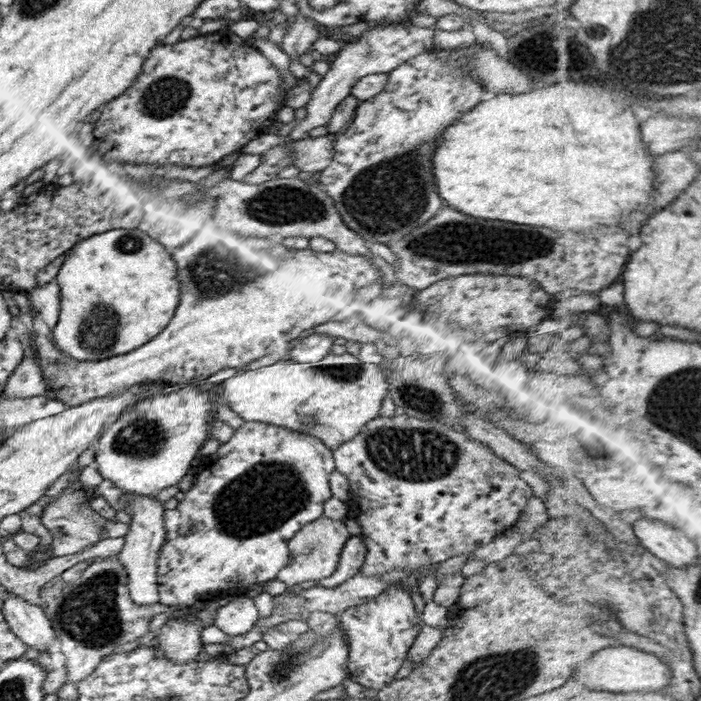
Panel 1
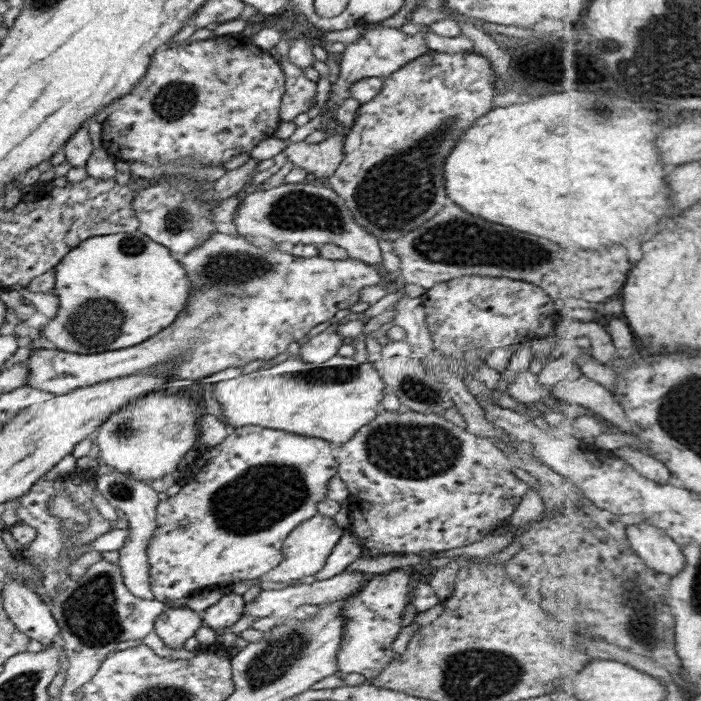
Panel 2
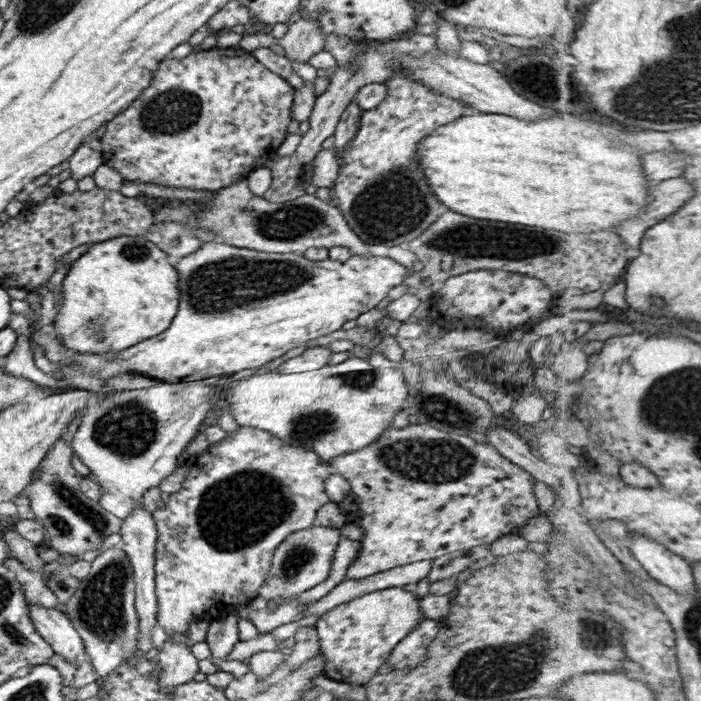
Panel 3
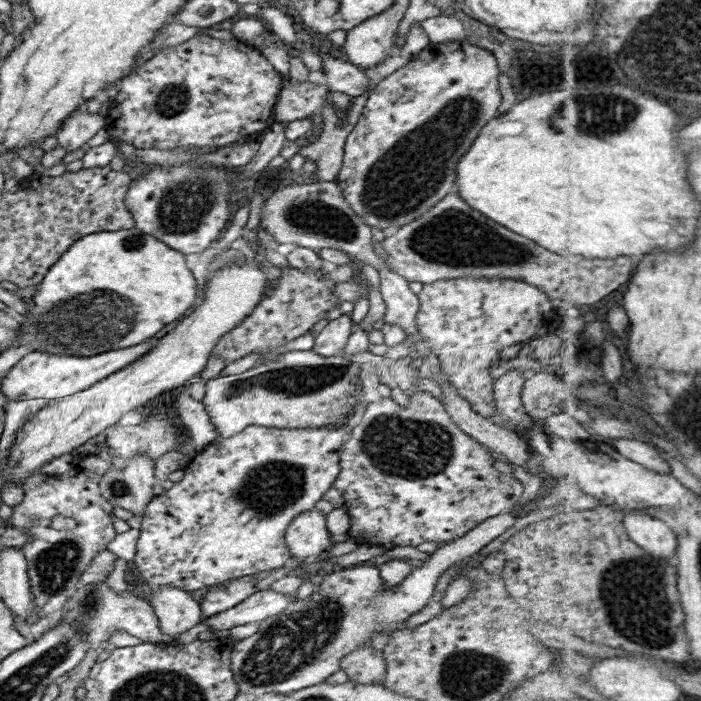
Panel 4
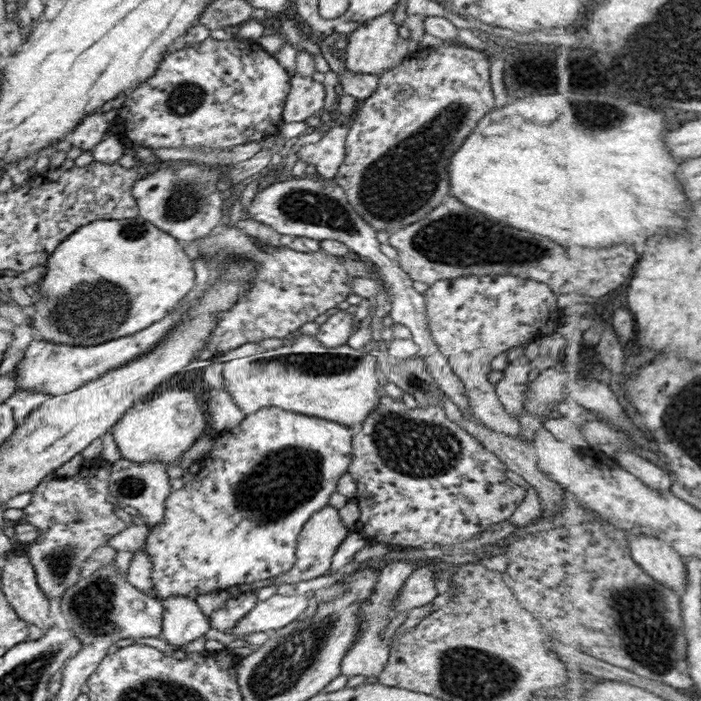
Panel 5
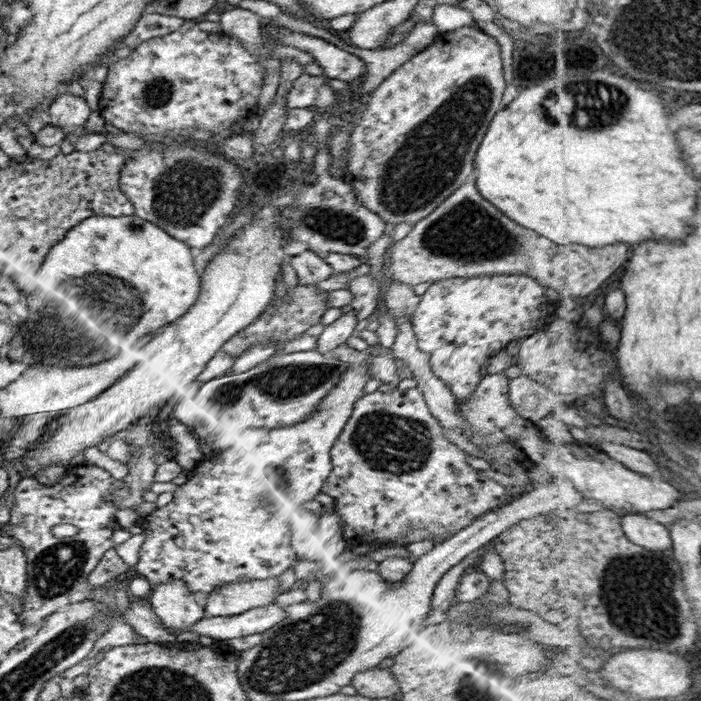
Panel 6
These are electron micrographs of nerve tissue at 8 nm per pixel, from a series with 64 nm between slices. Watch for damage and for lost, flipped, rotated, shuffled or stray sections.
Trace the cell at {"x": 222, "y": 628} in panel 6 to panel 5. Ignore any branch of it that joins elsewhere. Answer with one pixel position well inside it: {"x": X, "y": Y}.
{"x": 274, "y": 613}

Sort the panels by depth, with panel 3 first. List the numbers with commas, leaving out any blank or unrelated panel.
3, 1, 2, 5, 4, 6

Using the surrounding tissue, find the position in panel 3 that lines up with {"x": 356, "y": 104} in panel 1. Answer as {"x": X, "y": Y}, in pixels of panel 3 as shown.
{"x": 356, "y": 115}

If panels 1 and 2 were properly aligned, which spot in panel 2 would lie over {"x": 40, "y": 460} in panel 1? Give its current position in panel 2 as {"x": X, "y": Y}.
{"x": 34, "y": 445}

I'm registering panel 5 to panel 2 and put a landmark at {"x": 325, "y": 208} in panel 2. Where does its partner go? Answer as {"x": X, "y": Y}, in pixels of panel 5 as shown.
{"x": 326, "y": 202}

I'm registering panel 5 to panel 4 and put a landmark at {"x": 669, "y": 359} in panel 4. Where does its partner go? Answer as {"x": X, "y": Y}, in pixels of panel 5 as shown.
{"x": 672, "y": 357}

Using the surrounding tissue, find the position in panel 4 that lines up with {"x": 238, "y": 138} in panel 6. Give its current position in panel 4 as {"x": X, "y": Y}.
{"x": 246, "y": 144}

